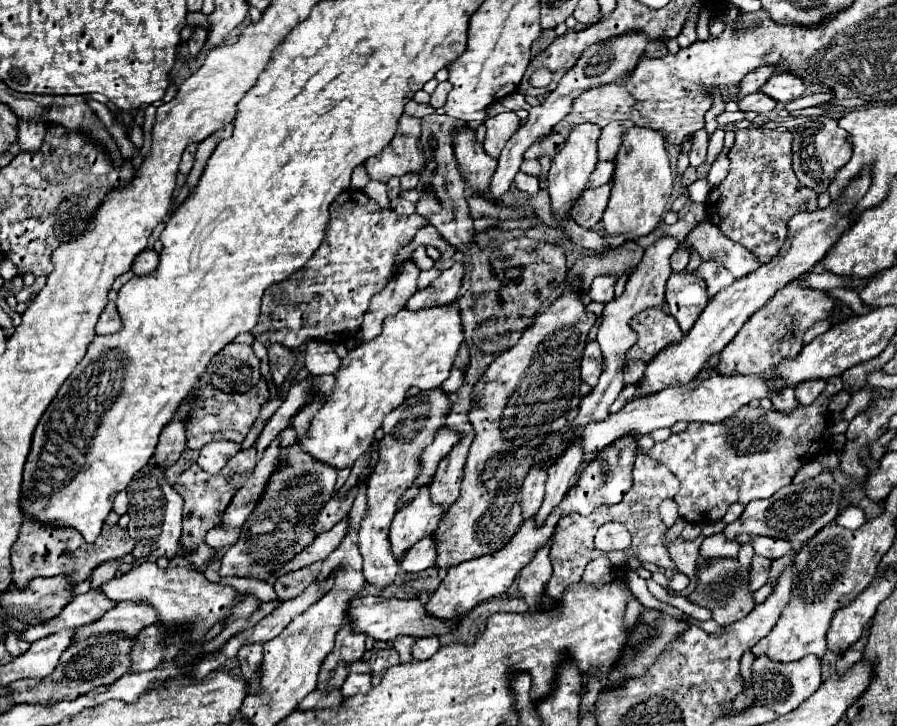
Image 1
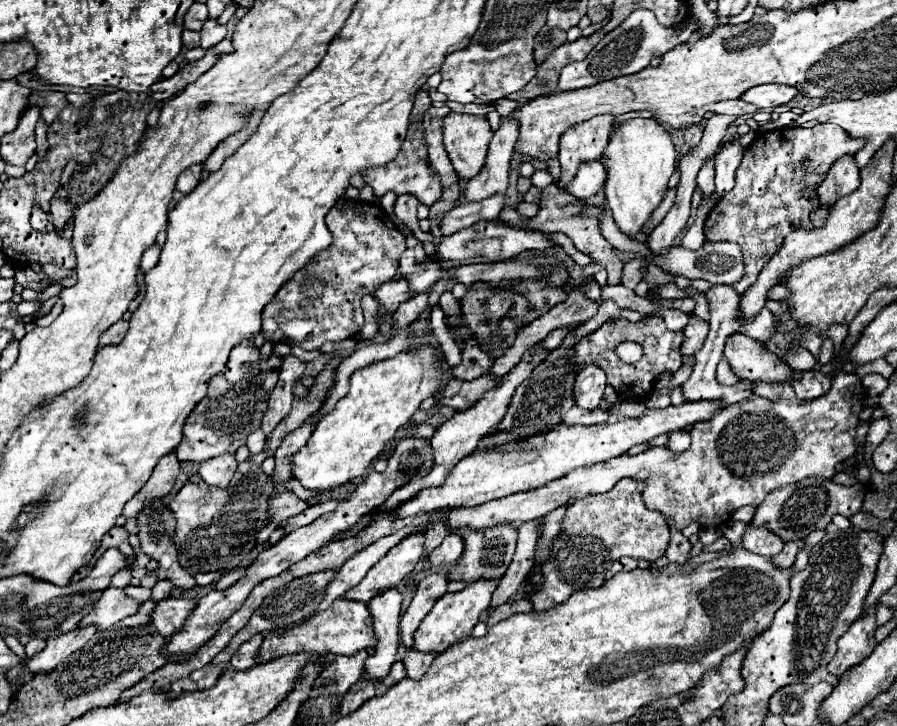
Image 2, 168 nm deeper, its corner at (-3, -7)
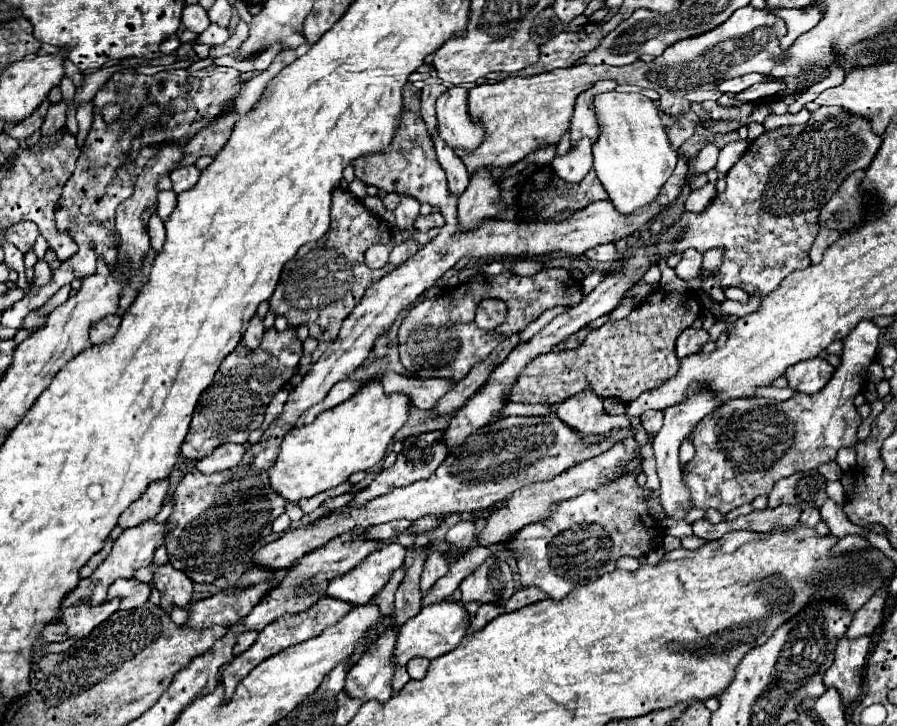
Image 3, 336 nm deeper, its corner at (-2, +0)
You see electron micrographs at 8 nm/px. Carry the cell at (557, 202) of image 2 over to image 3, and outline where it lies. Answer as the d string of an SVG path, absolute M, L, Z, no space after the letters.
M603 243L603 245L597 245L589 251L585 251L585 257L591 261L617 261L619 251L615 249L613 243Z

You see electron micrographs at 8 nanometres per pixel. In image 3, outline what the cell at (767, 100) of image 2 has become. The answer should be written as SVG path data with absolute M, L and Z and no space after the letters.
M749 73L749 75L741 75L741 77L735 77L735 79L723 81L723 83L719 85L719 91L721 91L721 93L739 93L739 91L743 91L743 89L749 89L749 87L755 85L755 83L761 83L761 81L765 81L763 75L759 75L759 73Z

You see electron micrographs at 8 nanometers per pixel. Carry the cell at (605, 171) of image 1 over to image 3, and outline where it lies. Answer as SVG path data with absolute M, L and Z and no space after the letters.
M585 137L577 143L577 147L569 149L565 155L555 157L551 161L551 167L555 169L555 173L569 181L569 183L579 183L583 181L583 177L589 173L589 169L593 167L593 155L591 155L591 141Z

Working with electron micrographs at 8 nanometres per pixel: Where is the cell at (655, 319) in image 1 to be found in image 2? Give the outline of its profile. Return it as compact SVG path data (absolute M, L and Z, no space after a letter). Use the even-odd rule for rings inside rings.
M646 316L640 322L628 322L628 320L608 320L604 326L600 326L596 332L584 336L572 354L570 364L574 366L572 372L580 372L582 368L586 368L588 364L596 364L600 366L606 376L608 376L608 384L616 390L616 394L620 398L626 400L644 400L646 396L650 396L650 392L654 390L654 380L664 374L664 372L676 372L682 366L682 354L680 354L680 344L682 344L682 332L672 332L666 328L662 316ZM620 342L636 342L644 348L642 360L636 364L626 364L616 356L616 346Z

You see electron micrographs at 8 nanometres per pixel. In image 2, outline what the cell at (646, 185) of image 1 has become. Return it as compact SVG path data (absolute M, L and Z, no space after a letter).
M630 118L614 126L602 158L606 164L606 204L612 210L618 228L624 234L634 236L666 196L668 180L676 170L672 138L664 126L652 118Z

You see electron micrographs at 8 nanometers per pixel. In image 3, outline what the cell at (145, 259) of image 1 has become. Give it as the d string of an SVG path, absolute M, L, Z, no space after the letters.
M157 215L149 219L149 237L151 237L151 249L155 253L159 253L163 249L163 243L165 243L165 227Z

